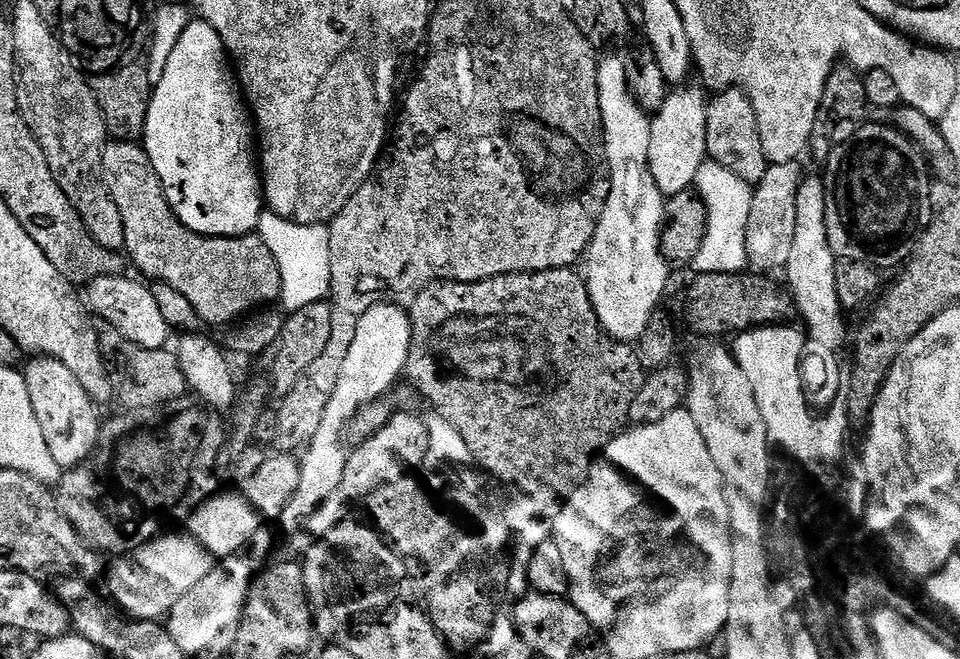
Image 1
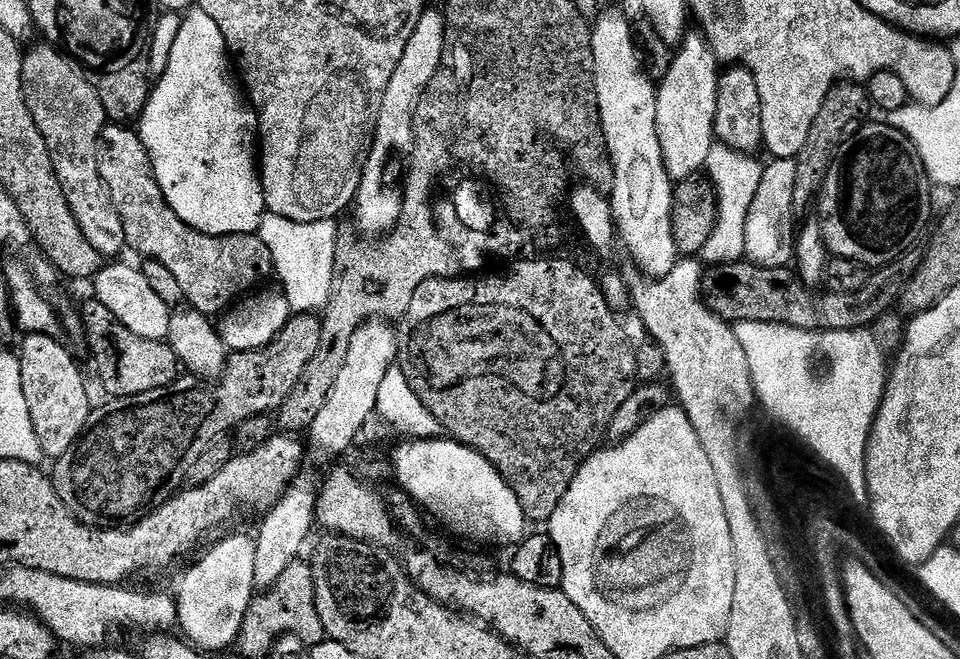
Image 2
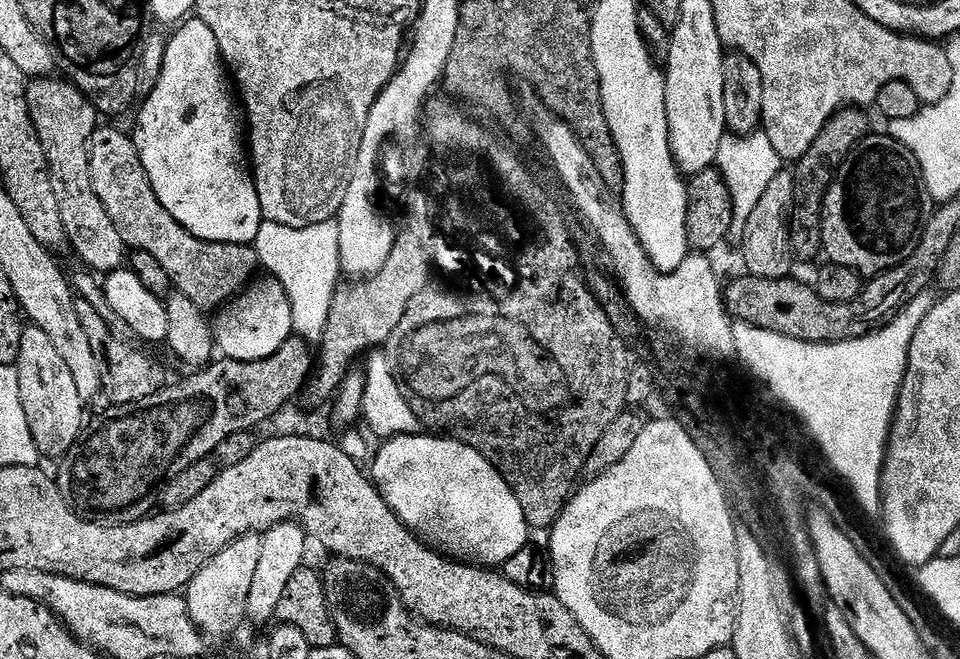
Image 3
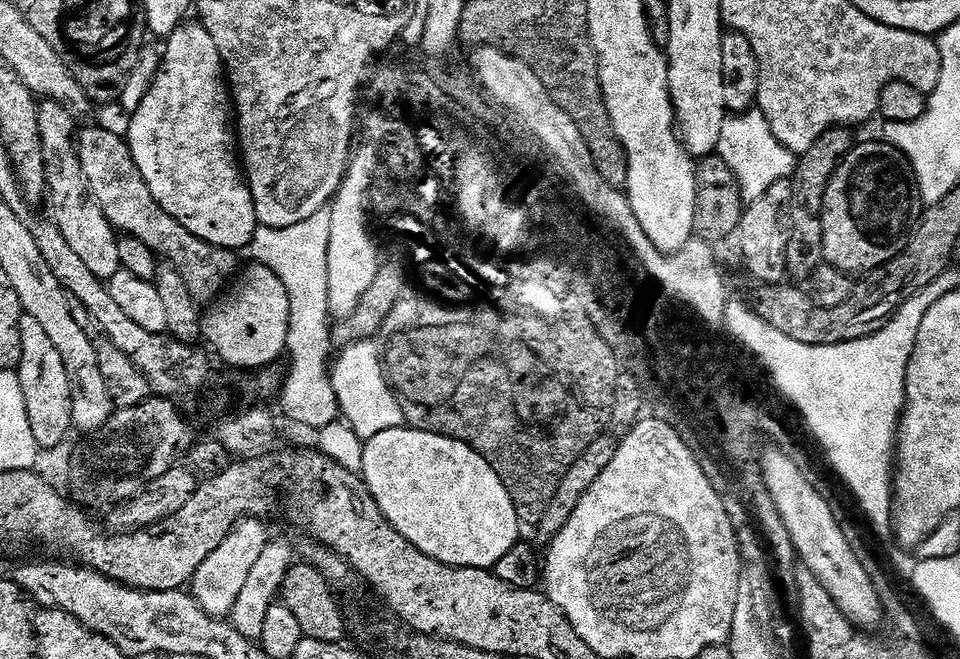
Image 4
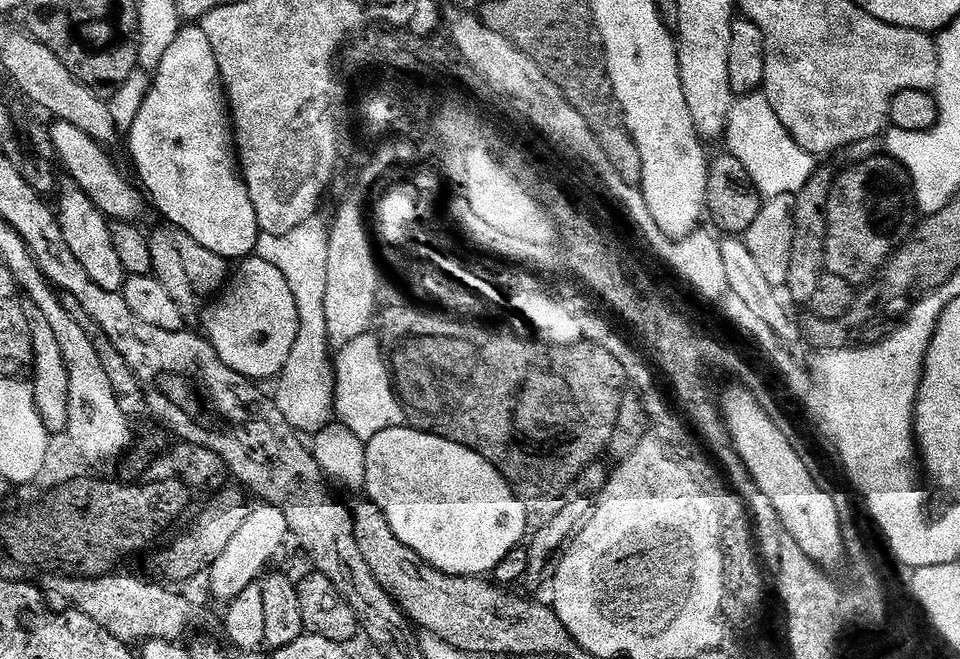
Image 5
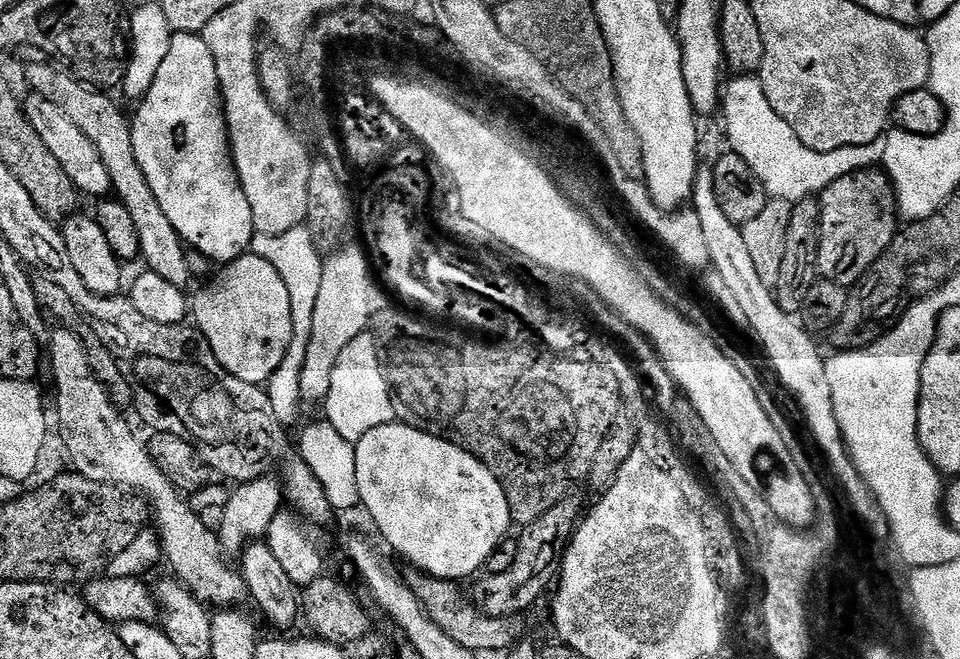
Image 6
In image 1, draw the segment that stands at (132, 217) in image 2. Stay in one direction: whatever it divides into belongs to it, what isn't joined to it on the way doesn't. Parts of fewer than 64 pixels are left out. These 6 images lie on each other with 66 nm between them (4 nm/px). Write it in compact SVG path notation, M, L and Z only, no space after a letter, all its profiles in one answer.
M112 140L105 145L103 152L103 174L104 184L108 188L108 192L114 198L115 205L118 206L119 213L122 214L123 222L123 236L124 236L124 248L127 257L133 260L135 266L151 281L168 284L174 287L174 290L178 290L180 294L184 294L189 299L190 304L194 306L195 312L200 316L201 321L205 324L214 324L216 326L222 326L234 321L240 317L248 308L258 306L262 308L275 303L280 295L280 271L276 268L276 259L274 254L270 254L270 246L266 246L266 242L262 242L257 233L248 233L244 236L206 236L199 235L198 233L190 230L181 222L175 214L173 214L172 207L168 204L168 199L165 198L164 187L161 186L161 179L158 178L157 172L153 170L152 164L149 163L149 156L144 152L141 145L131 141Z

